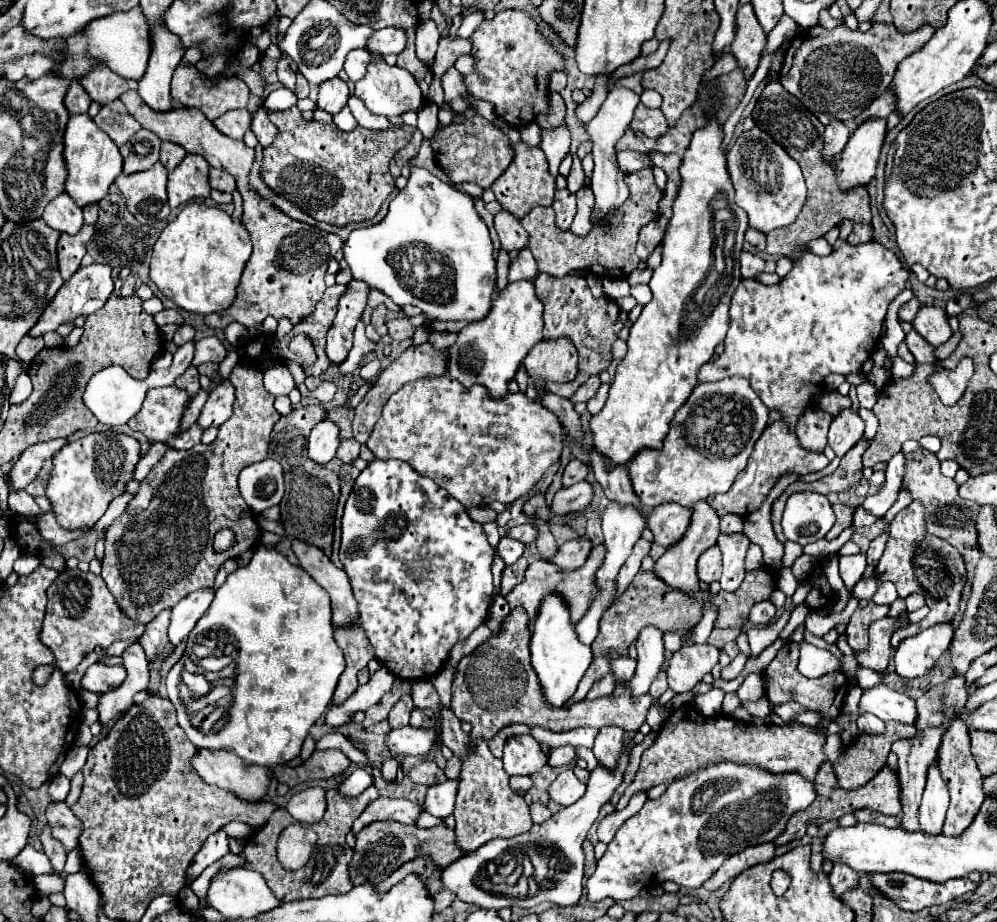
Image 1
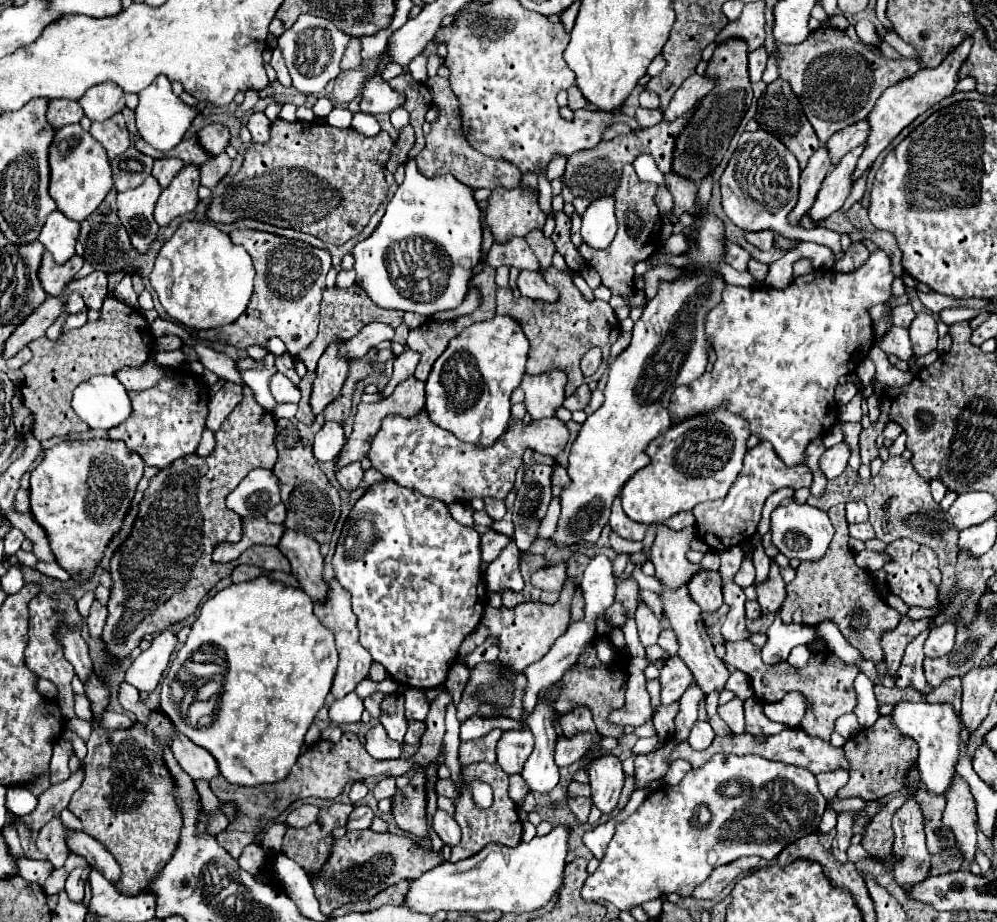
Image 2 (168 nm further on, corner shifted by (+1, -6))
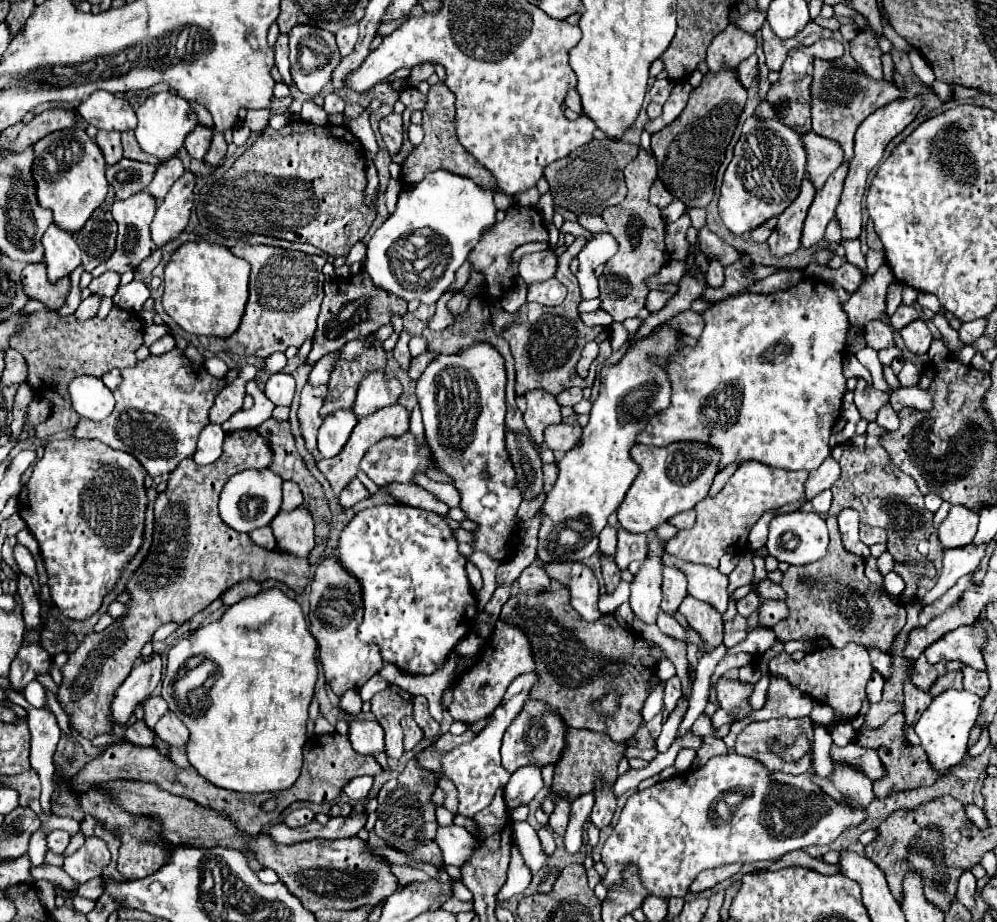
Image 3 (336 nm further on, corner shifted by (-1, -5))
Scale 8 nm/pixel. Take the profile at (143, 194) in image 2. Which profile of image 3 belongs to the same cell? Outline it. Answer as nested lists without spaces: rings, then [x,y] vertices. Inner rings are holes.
[[[139,192],[139,194],[135,194],[135,196],[127,198],[127,200],[117,200],[113,204],[111,212],[113,212],[113,218],[115,218],[115,222],[119,226],[117,246],[115,246],[115,252],[91,272],[93,278],[97,278],[99,274],[103,274],[107,270],[115,270],[119,274],[123,274],[127,270],[135,270],[155,250],[155,246],[151,246],[151,236],[149,236],[149,224],[151,224],[153,216],[155,216],[155,208],[157,208],[155,198],[151,198],[151,194],[147,194],[147,192]]]

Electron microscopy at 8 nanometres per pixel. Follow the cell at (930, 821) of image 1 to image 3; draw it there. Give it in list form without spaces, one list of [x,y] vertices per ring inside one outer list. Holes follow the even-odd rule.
[[[945,690],[933,698],[931,706],[923,712],[919,722],[915,724],[915,732],[921,738],[921,746],[925,748],[929,762],[937,770],[947,770],[963,760],[967,752],[967,738],[975,724],[979,704],[981,704],[981,698],[977,694],[971,694],[967,690]]]

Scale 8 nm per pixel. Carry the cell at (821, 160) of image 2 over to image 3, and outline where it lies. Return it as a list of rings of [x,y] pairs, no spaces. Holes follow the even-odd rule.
[[[803,180],[799,196],[795,198],[795,202],[791,202],[791,206],[787,206],[787,210],[783,210],[775,230],[767,238],[769,254],[773,258],[783,258],[787,254],[793,254],[799,248],[803,218],[807,216],[807,208],[811,206],[813,196],[815,196],[815,190],[811,182]]]

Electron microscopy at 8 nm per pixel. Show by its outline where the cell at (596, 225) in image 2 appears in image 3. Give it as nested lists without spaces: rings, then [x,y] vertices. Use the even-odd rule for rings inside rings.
[[[595,234],[593,240],[587,242],[587,246],[579,252],[579,270],[577,270],[577,282],[581,288],[581,298],[591,300],[598,298],[600,294],[595,278],[595,268],[603,262],[607,262],[615,254],[615,238],[611,234]]]

